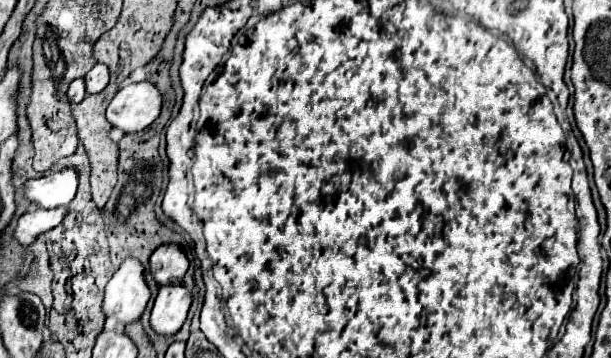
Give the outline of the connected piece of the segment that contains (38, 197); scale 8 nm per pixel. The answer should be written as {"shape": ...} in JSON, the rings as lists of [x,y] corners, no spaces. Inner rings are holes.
{"shape":[[[65,167],[61,171],[53,171],[41,179],[27,181],[25,185],[25,197],[35,207],[61,207],[69,205],[77,193],[79,175],[75,167]]]}

